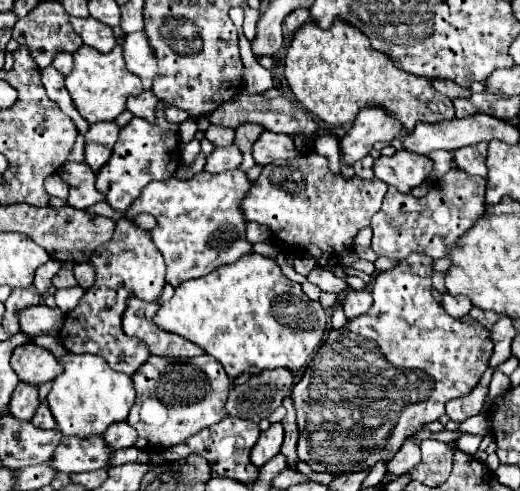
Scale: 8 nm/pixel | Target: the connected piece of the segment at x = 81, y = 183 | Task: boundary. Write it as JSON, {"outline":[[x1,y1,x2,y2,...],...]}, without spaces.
{"outline":[[67,162,59,172,61,180,65,184,69,184,69,196,67,196,67,204,73,208,84,210,105,200,105,196,101,196,101,192,95,190,95,176,89,176,89,168,85,168,85,162]]}

